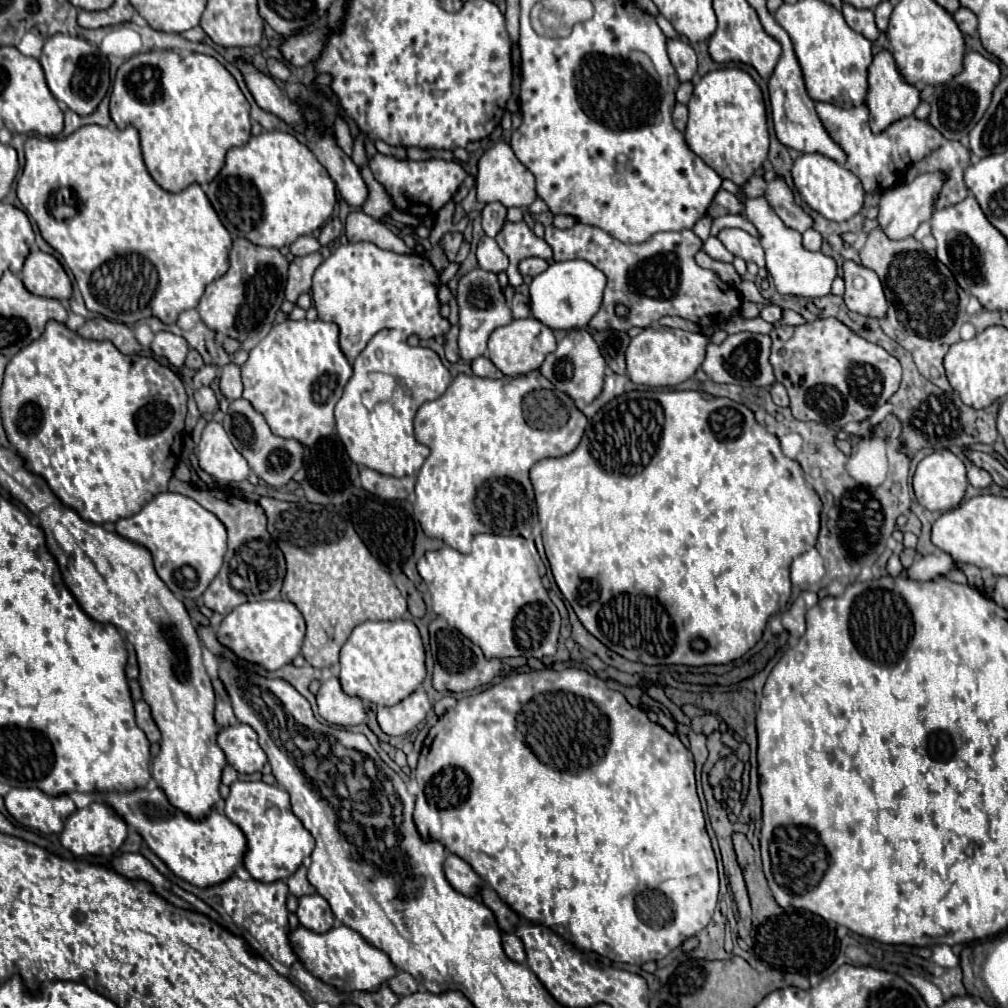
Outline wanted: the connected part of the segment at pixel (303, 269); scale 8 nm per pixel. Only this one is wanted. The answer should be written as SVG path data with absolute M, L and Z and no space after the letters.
M321 247L317 253L305 255L305 257L295 257L293 263L289 265L289 279L285 287L285 299L295 303L299 295L311 291L311 277L315 269L329 257L329 249Z

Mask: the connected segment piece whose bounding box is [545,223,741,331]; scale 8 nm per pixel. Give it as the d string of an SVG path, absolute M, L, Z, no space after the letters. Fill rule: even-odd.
M575 223L571 229L549 225L545 227L545 241L551 245L555 261L585 259L605 273L605 297L601 309L589 321L591 329L605 331L609 327L627 331L631 327L649 327L665 315L689 319L699 323L699 327L713 327L717 319L729 319L741 307L741 299L737 291L731 291L731 285L723 283L717 273L695 263L699 237L691 229L655 233L649 241L625 245L595 225ZM619 303L629 309L627 319L619 319L615 313L615 305Z

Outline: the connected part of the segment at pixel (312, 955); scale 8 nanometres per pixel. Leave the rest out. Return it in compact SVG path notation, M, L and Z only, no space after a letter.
M299 925L295 931L289 931L289 945L313 977L335 985L343 993L377 991L381 983L397 973L385 953L369 945L357 931L349 929L347 925L335 925L327 933L315 933Z

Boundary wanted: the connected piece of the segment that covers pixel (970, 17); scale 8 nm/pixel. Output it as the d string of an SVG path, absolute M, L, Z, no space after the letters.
M959 7L957 13L953 13L953 19L955 19L955 23L959 25L959 29L965 35L973 35L977 31L977 17L975 17L975 13L971 9Z

